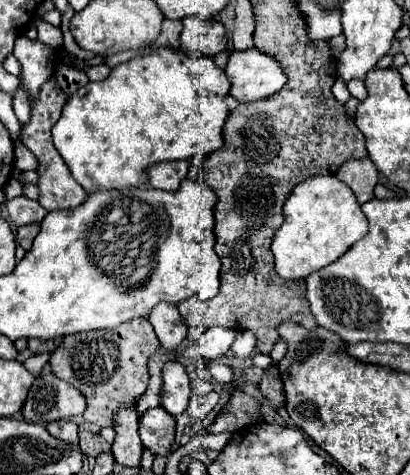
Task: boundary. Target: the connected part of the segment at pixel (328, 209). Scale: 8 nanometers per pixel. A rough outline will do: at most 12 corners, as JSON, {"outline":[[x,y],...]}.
{"outline":[[335,175],[293,189],[271,241],[285,281],[331,265],[367,235]]}

